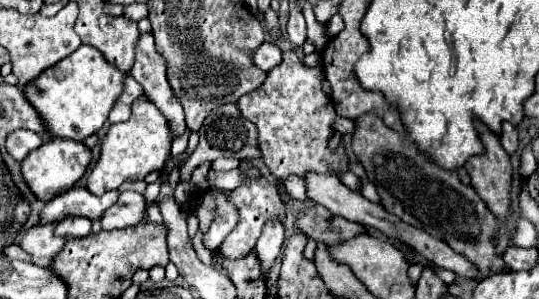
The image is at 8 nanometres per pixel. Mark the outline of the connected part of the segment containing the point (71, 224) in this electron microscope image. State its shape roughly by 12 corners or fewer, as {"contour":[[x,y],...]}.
{"contour":[[67,217],[55,227],[57,237],[85,237],[91,221]]}

